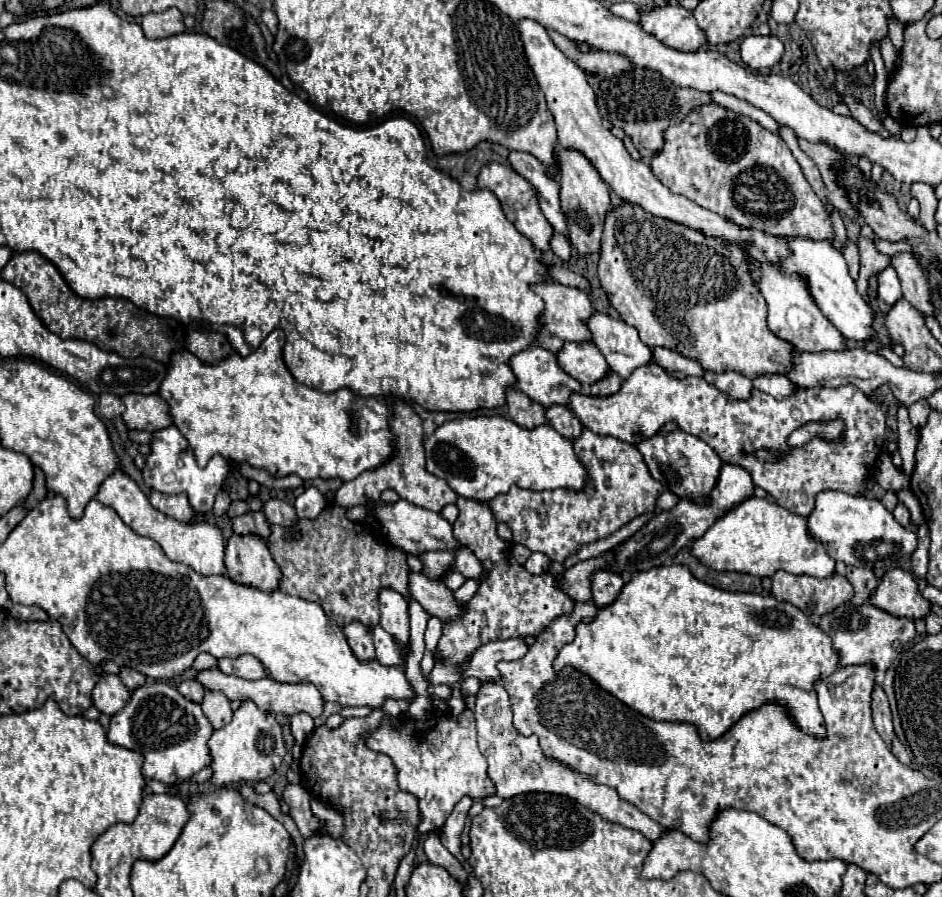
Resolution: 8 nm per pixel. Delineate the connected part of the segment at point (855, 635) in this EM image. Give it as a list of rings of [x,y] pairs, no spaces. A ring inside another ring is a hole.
[[[845,603],[845,605],[837,607],[835,611],[821,615],[817,627],[831,637],[833,647],[839,653],[839,667],[871,663],[879,675],[889,669],[893,659],[901,653],[903,645],[909,643],[917,635],[913,619],[893,617],[887,611],[883,611],[871,603],[863,603],[863,605]]]

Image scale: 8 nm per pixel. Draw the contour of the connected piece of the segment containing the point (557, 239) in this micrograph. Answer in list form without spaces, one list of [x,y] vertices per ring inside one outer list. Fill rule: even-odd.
[[[555,233],[551,239],[551,249],[553,253],[561,259],[561,261],[571,261],[571,245],[567,243],[567,239],[561,233]]]

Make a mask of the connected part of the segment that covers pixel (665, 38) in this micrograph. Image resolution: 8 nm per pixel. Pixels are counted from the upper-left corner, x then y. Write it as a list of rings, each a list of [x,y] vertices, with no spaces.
[[[665,5],[665,7],[655,7],[651,11],[641,11],[639,23],[643,31],[655,35],[661,43],[667,43],[667,47],[675,47],[677,51],[695,51],[705,43],[705,33],[699,29],[693,13],[685,11],[681,5]]]

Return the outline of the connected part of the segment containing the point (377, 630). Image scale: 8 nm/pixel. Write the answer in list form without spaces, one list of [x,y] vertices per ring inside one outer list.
[[[381,625],[373,627],[373,643],[375,643],[377,661],[379,661],[381,665],[405,667],[405,661],[403,661],[403,657],[401,657],[399,643],[395,643],[395,637],[391,637]]]

